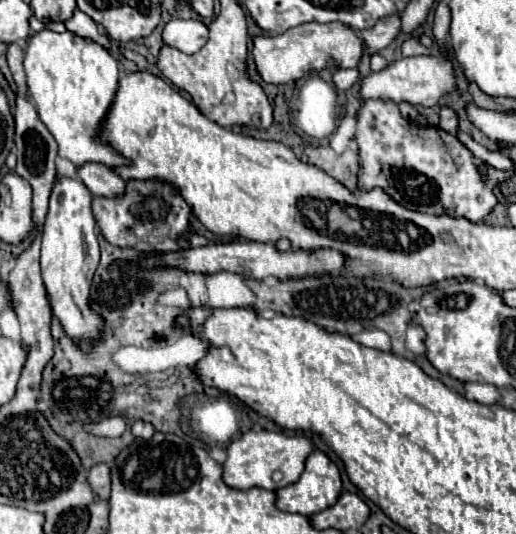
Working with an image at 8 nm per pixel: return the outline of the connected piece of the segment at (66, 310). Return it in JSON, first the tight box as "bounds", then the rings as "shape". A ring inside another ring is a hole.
{"bounds":[40,175,102,343],"shape":[[[58,175],[50,193],[50,209],[42,229],[40,267],[46,291],[50,295],[52,311],[60,319],[64,333],[78,343],[100,339],[102,317],[88,307],[88,291],[94,271],[100,261],[100,249],[96,239],[96,221],[90,207],[92,195],[82,181]]]}

